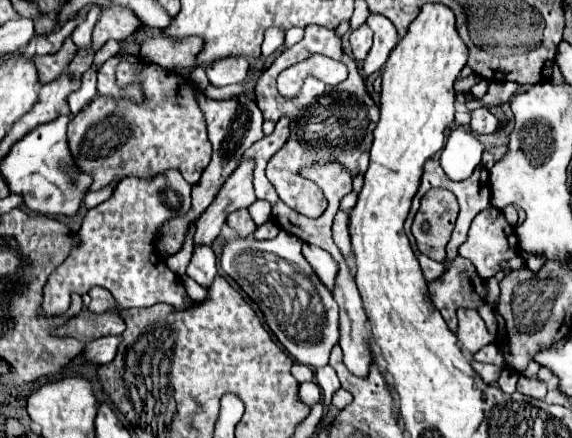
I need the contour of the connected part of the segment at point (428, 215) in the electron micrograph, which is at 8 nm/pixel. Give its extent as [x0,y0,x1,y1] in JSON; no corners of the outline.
[414,189,458,263]

